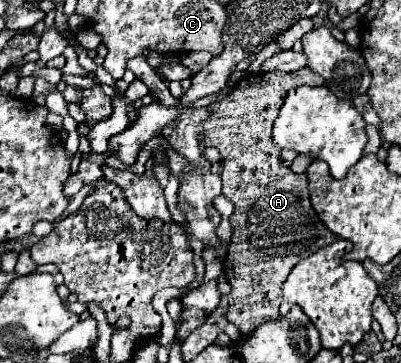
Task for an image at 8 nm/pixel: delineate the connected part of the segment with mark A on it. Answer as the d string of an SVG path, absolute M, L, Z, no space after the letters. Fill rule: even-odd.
M306 67L292 73L282 73L282 71L246 73L232 87L232 93L214 105L204 125L204 133L206 133L204 145L216 147L220 151L220 163L224 167L222 195L234 203L234 213L230 217L232 239L230 239L228 255L224 259L224 275L226 275L226 281L232 285L230 309L226 317L242 331L242 335L250 335L260 323L276 321L280 317L278 307L282 301L282 283L288 279L292 267L302 259L306 259L310 253L316 253L318 249L336 241L336 235L330 229L326 229L326 225L318 219L316 211L310 205L306 175L292 173L280 161L280 149L272 141L272 123L278 117L278 111L288 91L304 85L320 87L324 85L324 81L318 73Z

